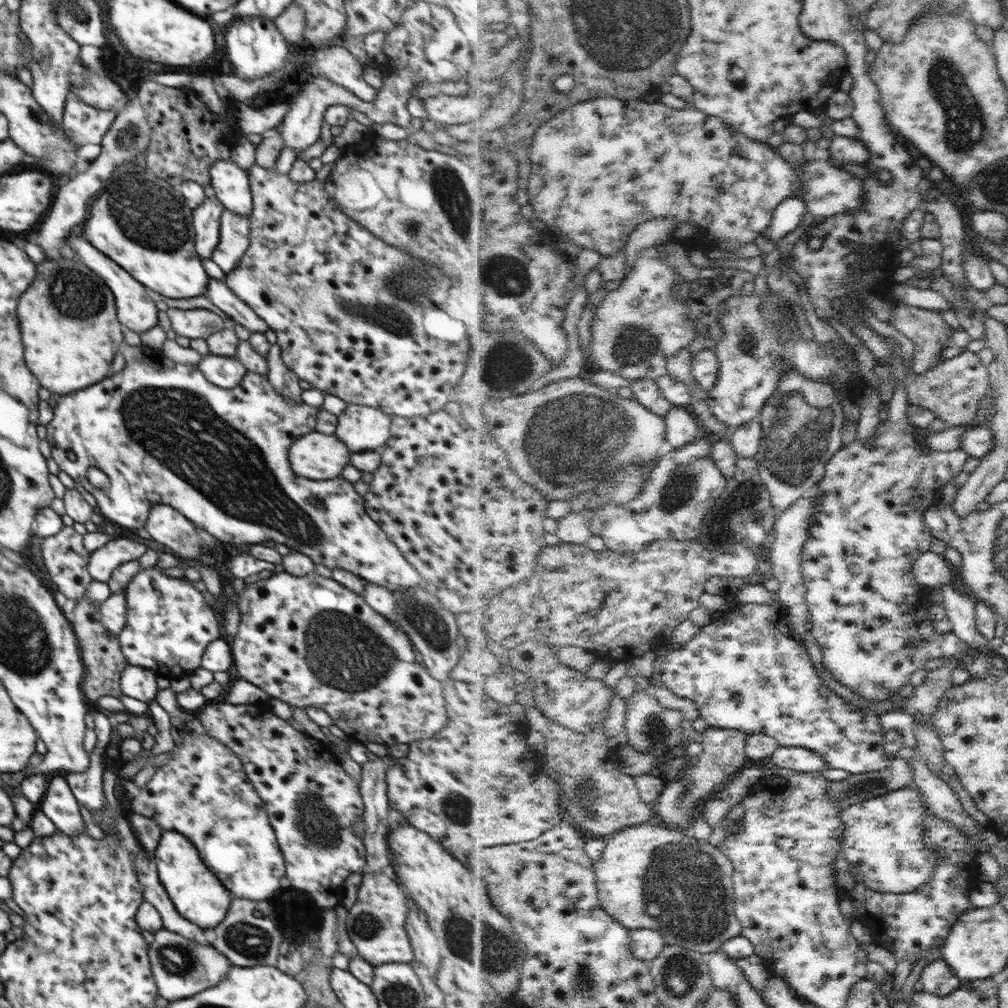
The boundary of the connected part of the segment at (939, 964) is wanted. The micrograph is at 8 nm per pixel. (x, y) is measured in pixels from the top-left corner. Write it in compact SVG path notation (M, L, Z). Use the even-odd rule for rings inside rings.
M942 957L926 965L920 977L919 981L923 984L923 990L935 993L936 996L948 996L961 984Z

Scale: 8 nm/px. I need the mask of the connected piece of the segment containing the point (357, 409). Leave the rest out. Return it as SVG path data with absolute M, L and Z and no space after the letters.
M350 404L337 416L335 435L353 453L383 447L392 432L392 415L369 406Z

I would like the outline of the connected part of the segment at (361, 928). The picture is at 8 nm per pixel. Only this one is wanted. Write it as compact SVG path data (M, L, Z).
M388 871L362 873L357 899L347 910L345 921L350 940L366 962L376 968L384 964L408 964L415 959L405 927L408 910L410 907L404 897L404 888L392 879Z

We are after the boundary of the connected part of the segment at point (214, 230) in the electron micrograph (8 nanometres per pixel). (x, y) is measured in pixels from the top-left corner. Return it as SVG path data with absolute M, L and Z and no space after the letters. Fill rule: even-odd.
M206 197L203 204L192 211L195 250L201 259L211 259L219 244L219 227L224 210L220 200Z

